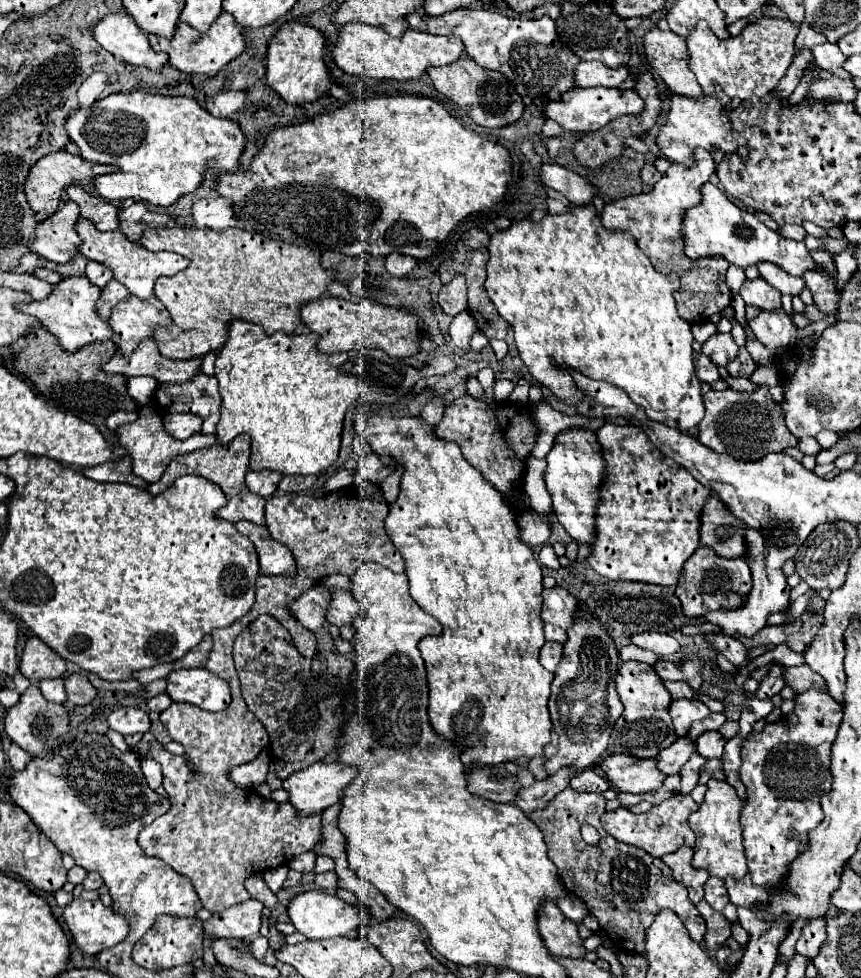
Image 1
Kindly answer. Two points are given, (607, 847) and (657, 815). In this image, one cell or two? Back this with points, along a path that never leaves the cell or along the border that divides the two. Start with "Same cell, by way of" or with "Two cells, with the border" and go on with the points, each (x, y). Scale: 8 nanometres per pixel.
Two cells, with the border (602, 832), (610, 834), (610, 836), (624, 844), (637, 846), (648, 852), (650, 856), (662, 859)

